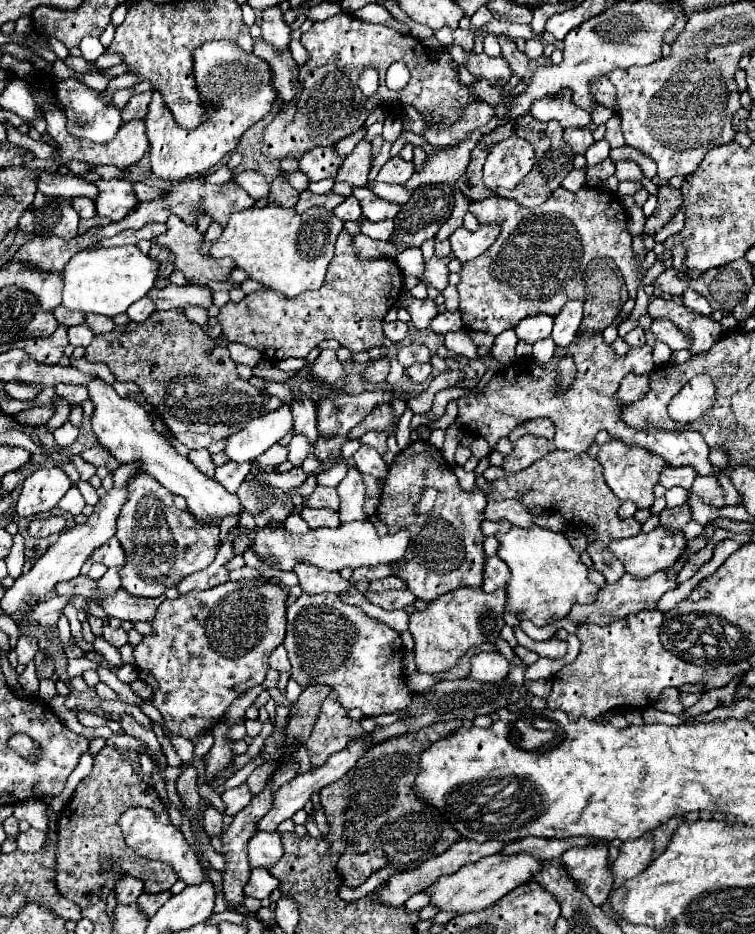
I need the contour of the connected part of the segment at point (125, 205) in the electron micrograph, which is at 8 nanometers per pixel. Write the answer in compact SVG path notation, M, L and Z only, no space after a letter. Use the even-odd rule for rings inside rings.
M113 179L113 181L97 181L95 185L99 187L99 197L95 199L97 215L111 217L111 221L121 221L139 203L131 181Z

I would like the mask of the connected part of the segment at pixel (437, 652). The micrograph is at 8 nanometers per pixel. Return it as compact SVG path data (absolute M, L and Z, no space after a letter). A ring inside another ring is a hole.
M455 589L455 593L445 593L443 597L439 597L439 601L431 601L427 605L427 609L411 613L409 615L409 631L415 639L415 649L413 651L415 651L417 669L423 671L423 673L447 671L459 661L459 657L467 649L477 647L481 643L495 643L503 625L505 625L505 621L503 621L505 597L507 597L505 589L497 589L495 593L483 593L483 589Z

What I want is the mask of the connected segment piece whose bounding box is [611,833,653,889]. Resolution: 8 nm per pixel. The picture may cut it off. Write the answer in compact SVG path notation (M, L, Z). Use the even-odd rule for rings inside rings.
M645 833L635 841L627 841L621 845L621 853L611 865L613 869L613 889L619 889L627 879L637 877L651 861L653 853L653 835Z

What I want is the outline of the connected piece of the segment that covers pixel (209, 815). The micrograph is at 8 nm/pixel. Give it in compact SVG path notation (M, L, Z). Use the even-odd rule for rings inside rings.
M207 807L205 817L203 817L203 827L209 837L221 835L223 833L223 823L221 823L221 813L215 807Z

